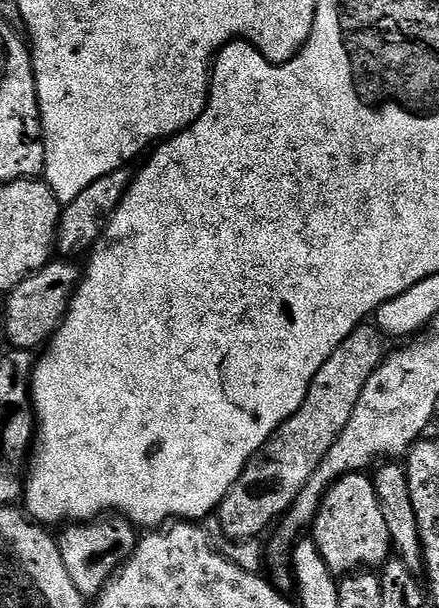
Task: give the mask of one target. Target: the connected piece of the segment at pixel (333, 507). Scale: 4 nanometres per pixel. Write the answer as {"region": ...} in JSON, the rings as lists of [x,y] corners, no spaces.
{"region":[[[368,473],[345,474],[329,487],[311,527],[311,537],[319,552],[323,552],[327,568],[338,576],[361,572],[366,568],[380,568],[389,561],[392,540],[383,520],[374,479]]]}

